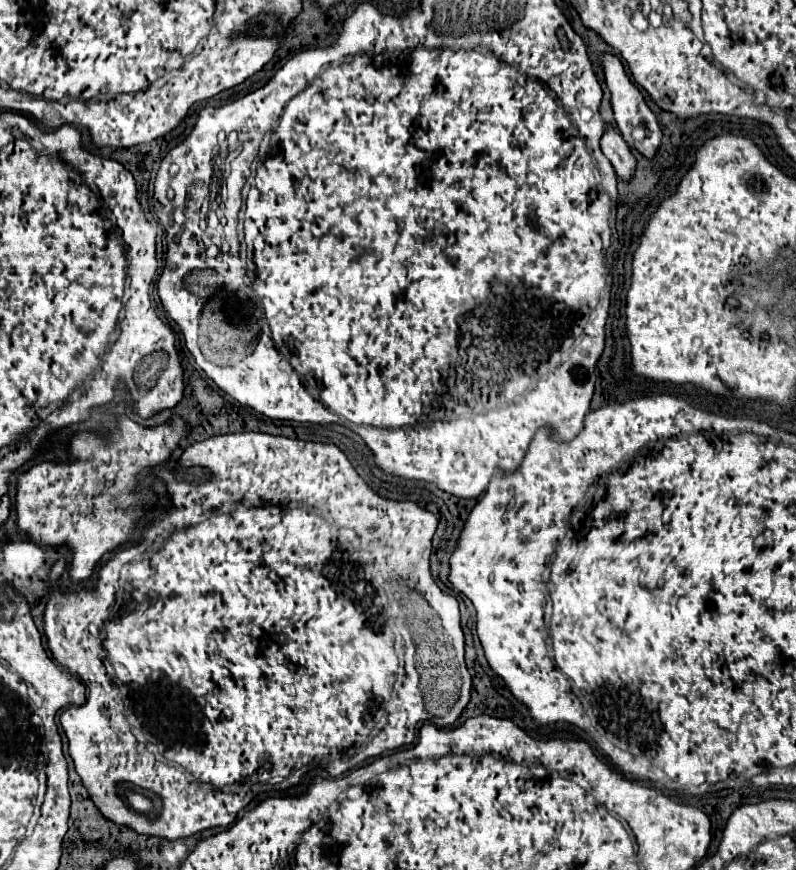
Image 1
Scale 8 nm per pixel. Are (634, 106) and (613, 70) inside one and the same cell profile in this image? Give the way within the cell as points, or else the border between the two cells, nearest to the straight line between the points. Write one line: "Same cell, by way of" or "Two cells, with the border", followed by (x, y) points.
Same cell, by way of (621, 89)

